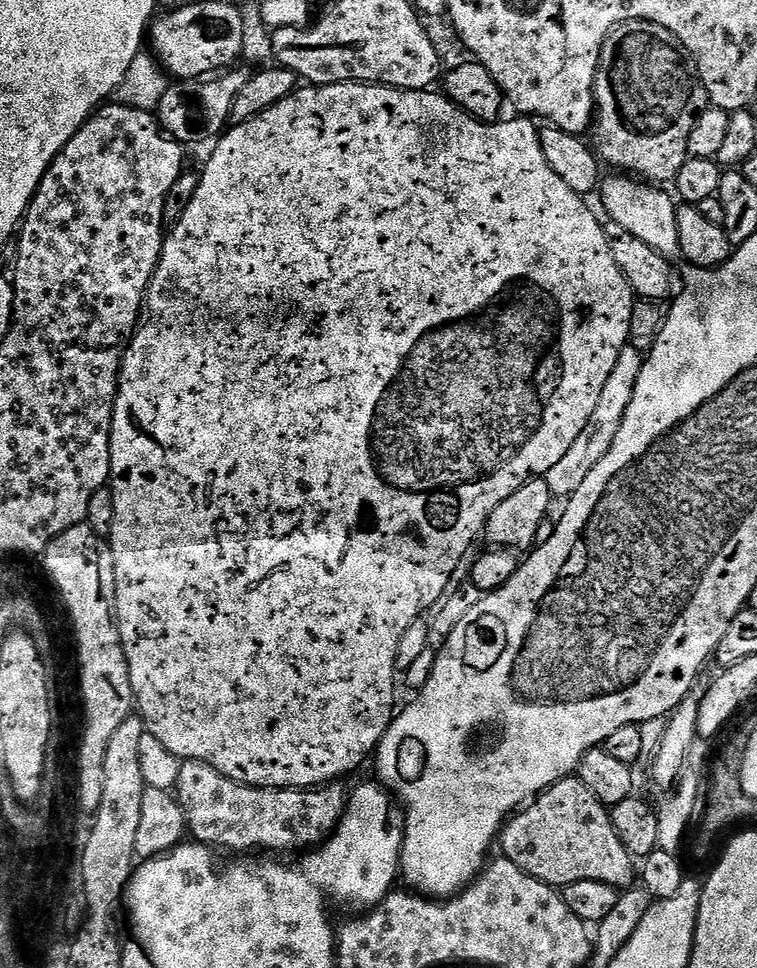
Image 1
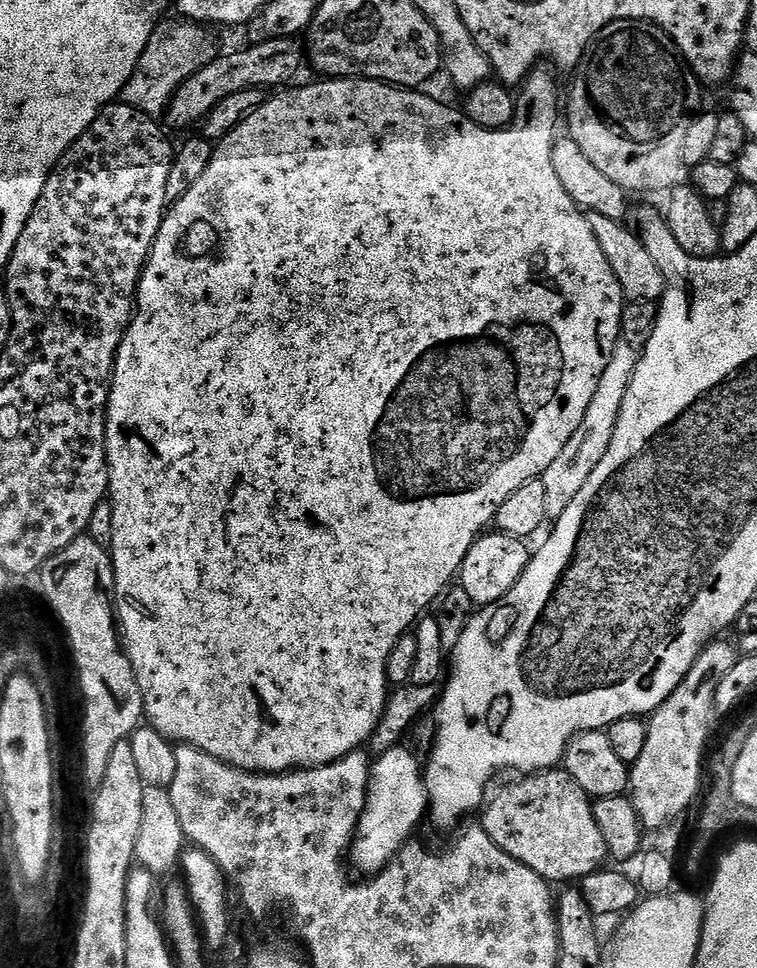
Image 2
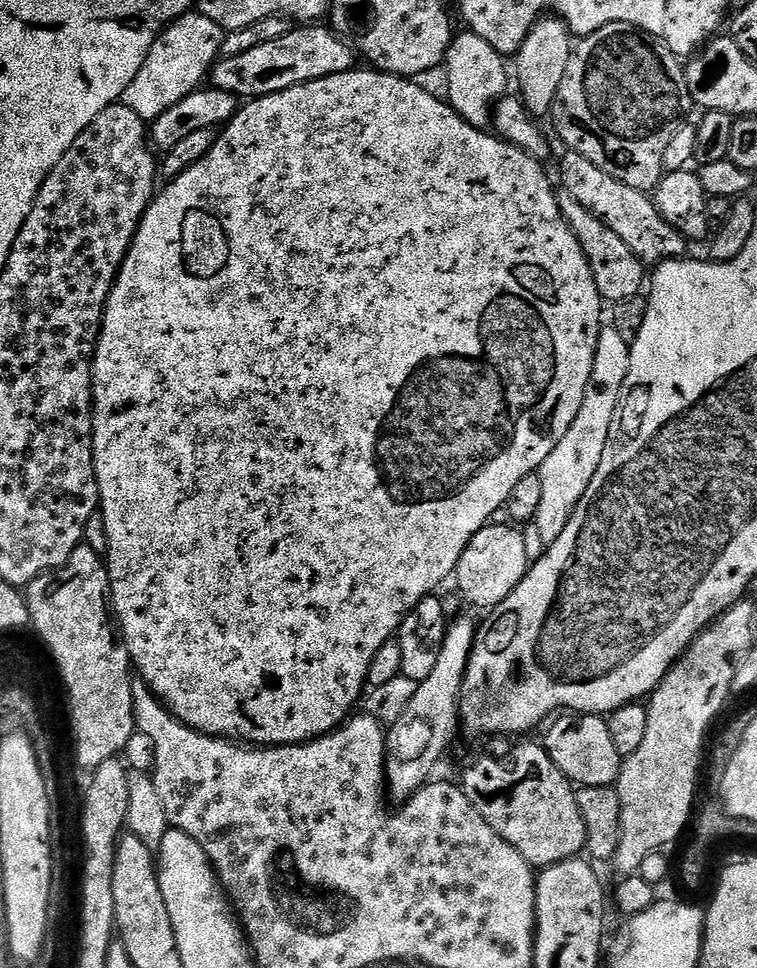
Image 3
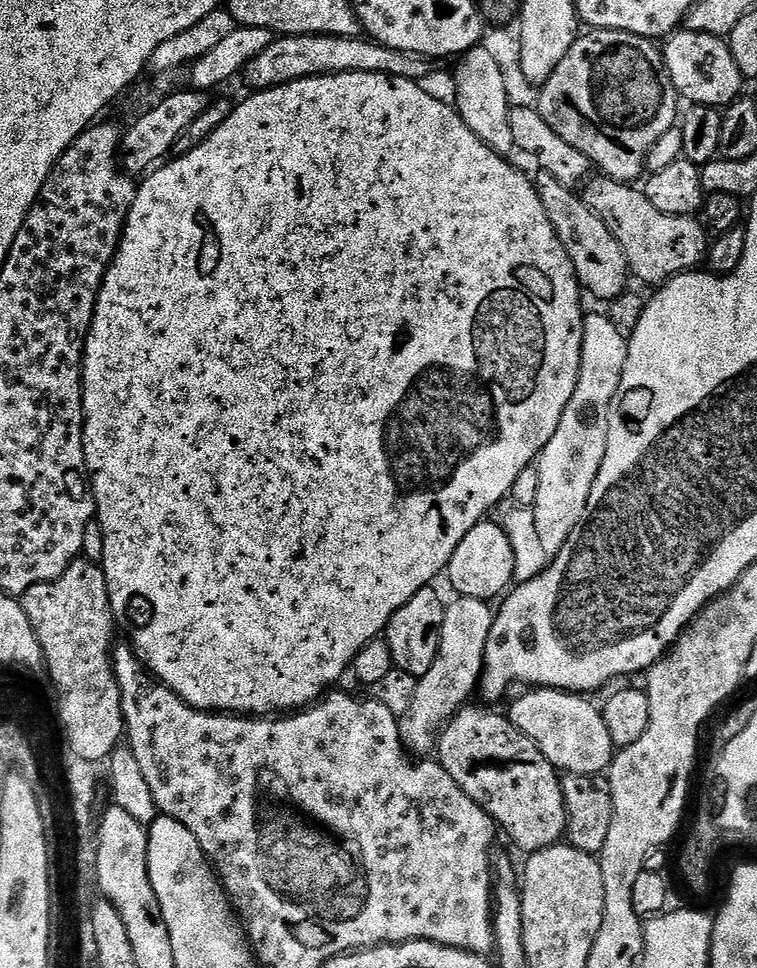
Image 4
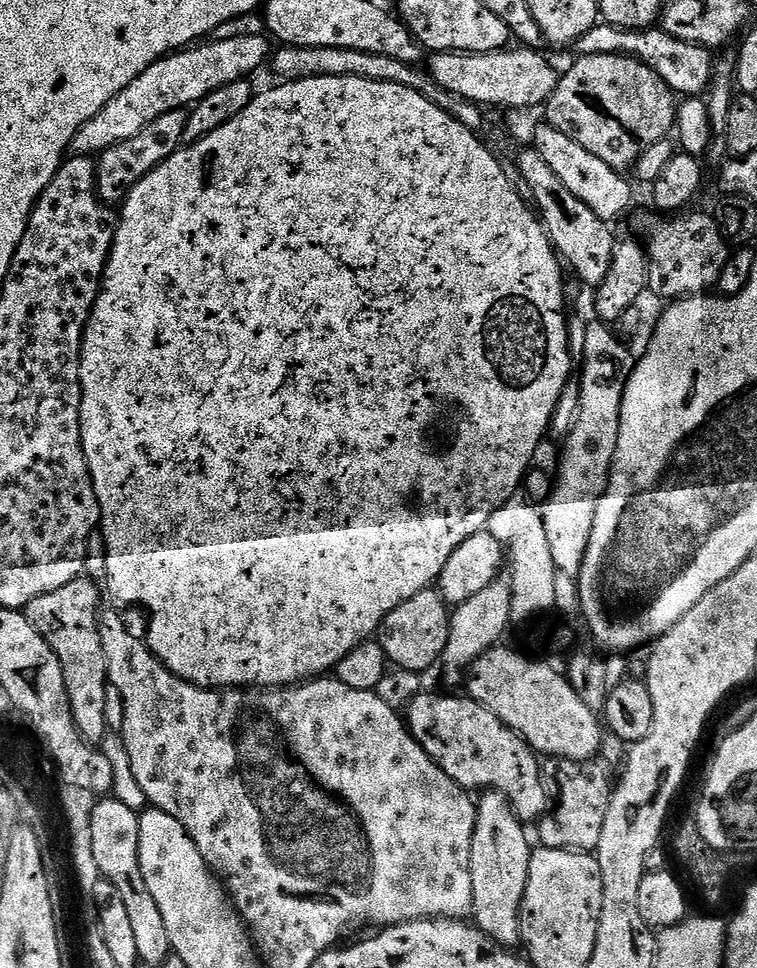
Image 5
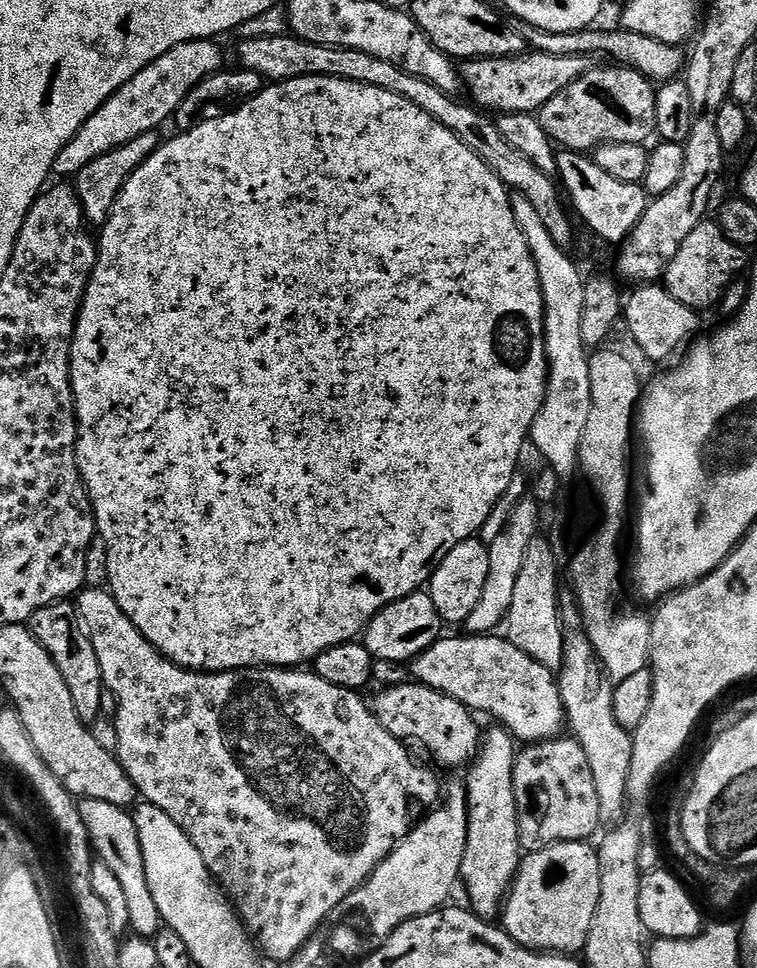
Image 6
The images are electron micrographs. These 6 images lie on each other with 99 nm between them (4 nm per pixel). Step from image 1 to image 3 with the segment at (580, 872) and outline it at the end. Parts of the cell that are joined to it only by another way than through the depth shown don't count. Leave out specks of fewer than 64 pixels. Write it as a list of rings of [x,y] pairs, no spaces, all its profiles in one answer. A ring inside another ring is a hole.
[[[543,743],[520,744],[509,756],[476,756],[464,772],[462,787],[478,814],[533,869],[543,870],[563,860],[577,859],[586,848],[586,822],[578,810],[577,789],[554,766]]]

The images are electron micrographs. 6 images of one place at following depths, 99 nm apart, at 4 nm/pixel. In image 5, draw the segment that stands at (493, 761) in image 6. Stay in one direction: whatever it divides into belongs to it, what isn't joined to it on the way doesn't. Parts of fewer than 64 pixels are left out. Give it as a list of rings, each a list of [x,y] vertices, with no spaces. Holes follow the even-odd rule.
[[[491,790],[476,800],[476,825],[474,842],[470,846],[470,882],[472,883],[472,914],[475,927],[485,932],[496,944],[512,950],[520,944],[520,911],[526,894],[526,882],[530,878],[530,858],[533,845],[528,845],[525,825],[516,817],[515,810],[505,796]]]

